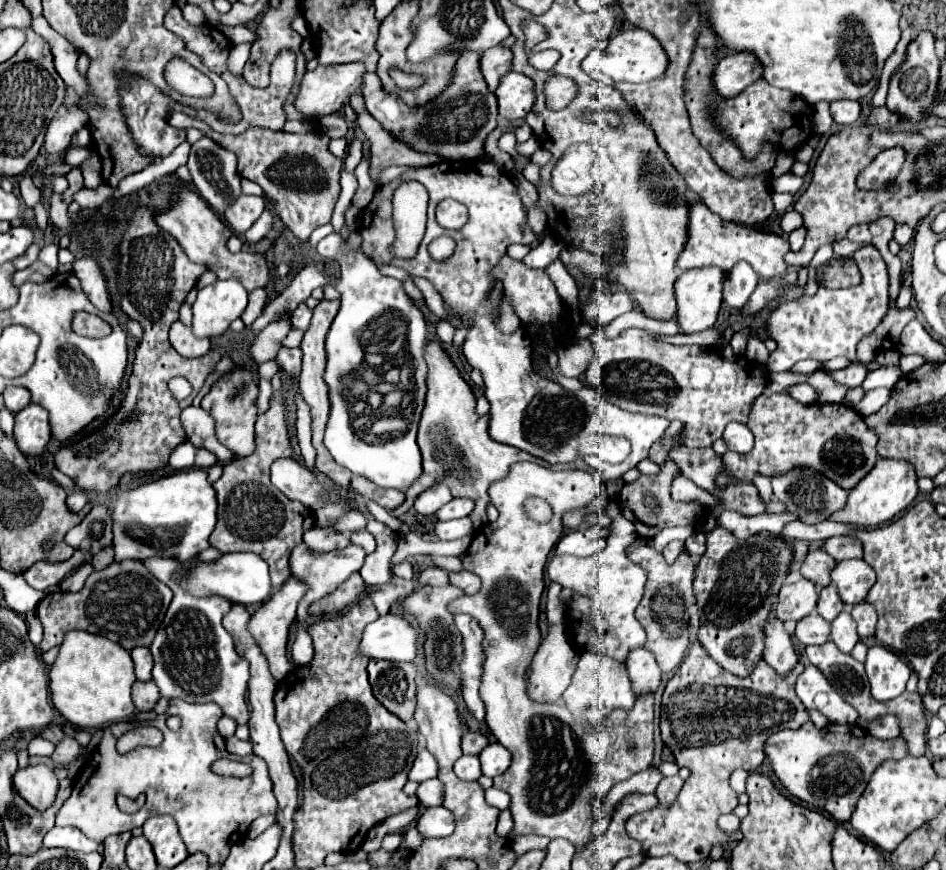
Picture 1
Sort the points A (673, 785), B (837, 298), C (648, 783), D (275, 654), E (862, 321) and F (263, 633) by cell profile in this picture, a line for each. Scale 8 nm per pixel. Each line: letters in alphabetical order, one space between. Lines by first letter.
A
B E
C
D F

